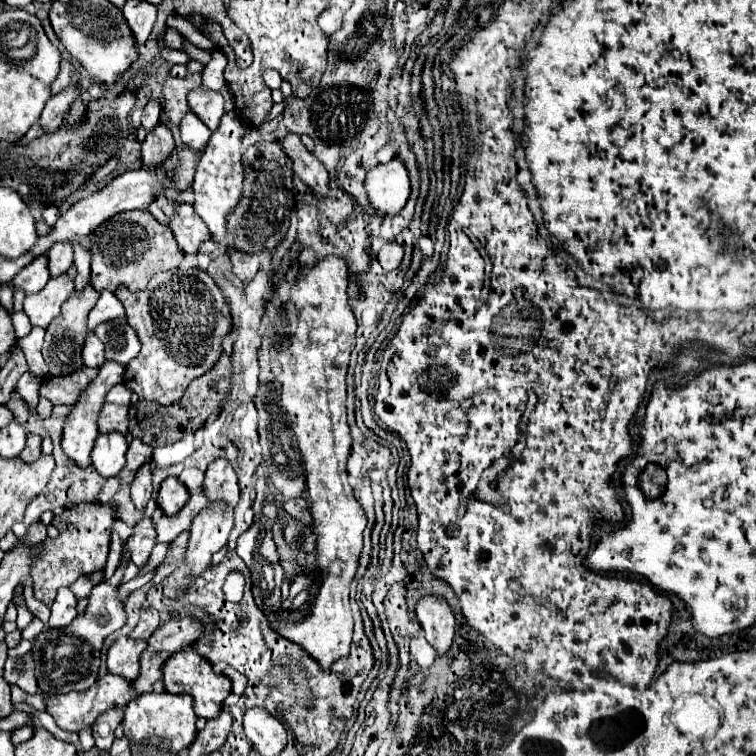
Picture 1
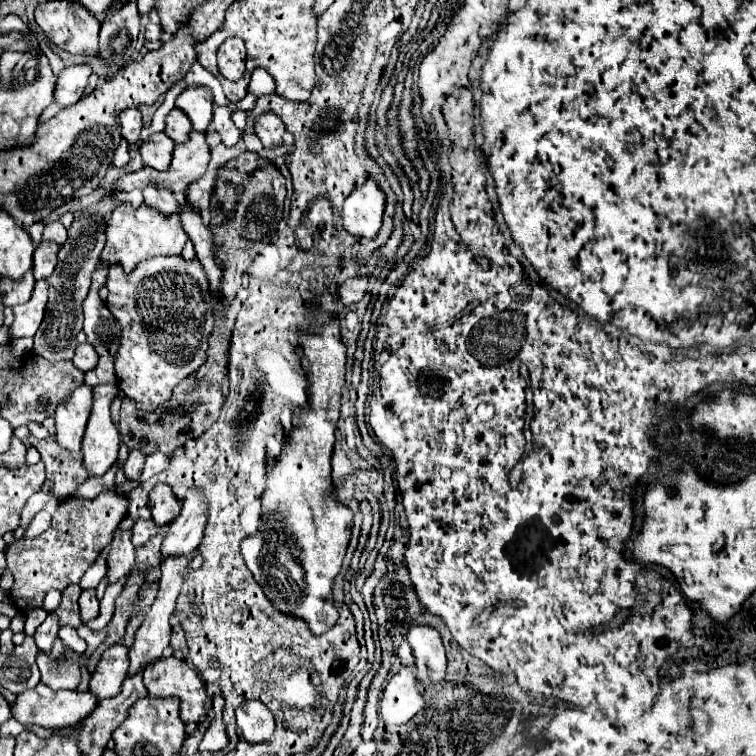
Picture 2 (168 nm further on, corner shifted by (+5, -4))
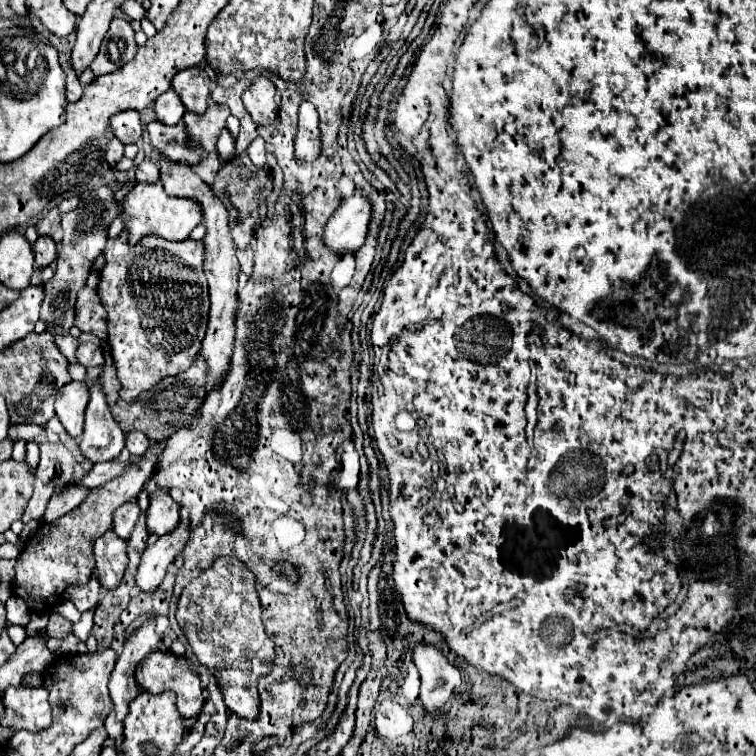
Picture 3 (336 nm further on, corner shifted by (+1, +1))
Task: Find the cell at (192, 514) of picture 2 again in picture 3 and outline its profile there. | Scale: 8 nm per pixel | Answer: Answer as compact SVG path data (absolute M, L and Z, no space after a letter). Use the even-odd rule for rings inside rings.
M179 523L179 527L167 535L149 539L147 549L141 555L141 563L135 573L135 583L141 591L155 591L163 581L167 567L173 563L177 553L183 551L185 541L189 537L189 525Z

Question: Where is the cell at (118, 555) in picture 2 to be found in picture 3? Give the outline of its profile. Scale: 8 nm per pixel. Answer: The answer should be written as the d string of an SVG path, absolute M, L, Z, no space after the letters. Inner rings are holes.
M107 531L93 543L95 575L105 589L117 589L127 567L127 543L113 531Z

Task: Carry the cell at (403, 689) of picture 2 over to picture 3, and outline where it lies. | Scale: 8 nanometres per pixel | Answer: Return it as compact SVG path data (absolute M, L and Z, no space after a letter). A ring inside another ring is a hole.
M387 699L379 705L375 721L379 725L377 733L387 735L389 739L395 739L399 735L407 735L413 727L413 717L409 715L409 711L391 699Z

